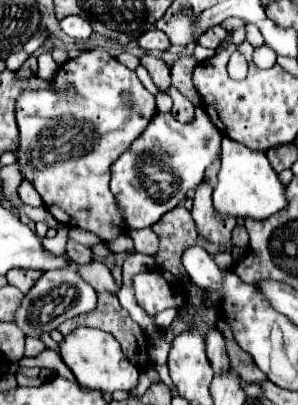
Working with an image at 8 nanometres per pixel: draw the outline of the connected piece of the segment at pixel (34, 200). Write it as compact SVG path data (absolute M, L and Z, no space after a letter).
M27 179L21 181L19 189L17 189L17 195L19 199L25 203L25 205L31 205L31 207L41 207L43 205L43 199L39 197L39 193L35 191L35 187L31 183L27 183Z

